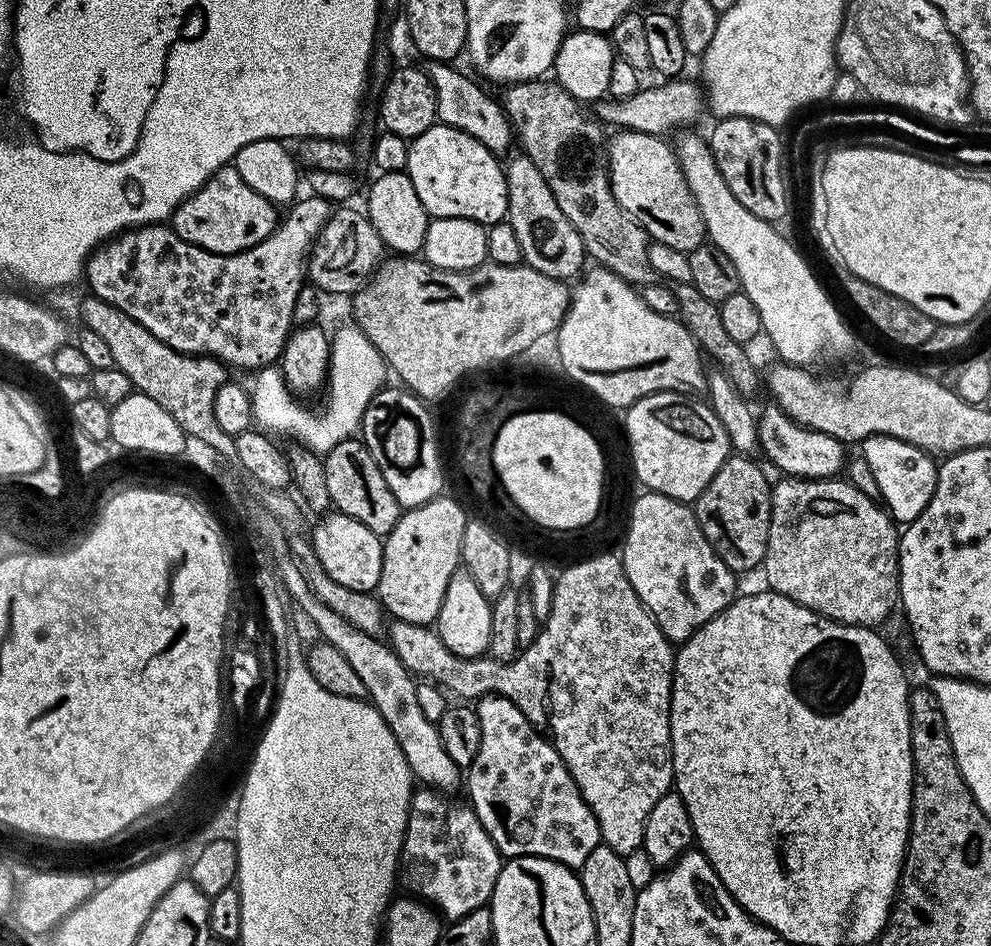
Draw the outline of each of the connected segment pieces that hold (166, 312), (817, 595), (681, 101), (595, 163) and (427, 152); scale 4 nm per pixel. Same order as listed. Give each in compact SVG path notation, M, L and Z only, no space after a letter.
M305 195L306 198L297 199L295 203L287 209L288 212L283 213L282 219L277 223L276 229L268 235L262 242L258 242L254 246L250 246L241 252L235 252L229 256L223 256L217 252L210 250L202 250L198 246L194 246L190 242L186 242L179 234L171 228L167 223L143 224L141 228L129 228L120 233L118 236L112 237L111 240L105 240L99 248L92 251L88 258L88 263L84 265L83 279L88 280L91 295L101 299L102 302L108 302L110 306L117 307L122 310L127 317L138 322L143 329L148 330L150 334L154 334L155 338L166 346L172 347L174 350L183 355L192 356L212 356L219 360L229 369L233 368L252 368L251 370L259 370L275 365L280 359L280 355L284 353L284 343L294 331L292 319L294 318L294 302L298 298L298 290L305 287L306 284L306 261L308 253L311 252L313 244L316 242L316 235L322 230L324 223L328 221L332 215L334 208L329 201L324 200L321 196Z
M784 478L772 489L772 513L770 514L770 538L768 539L768 549L764 555L764 562L762 565L762 573L768 579L767 587L771 591L782 594L786 598L790 598L794 602L798 602L802 606L806 606L811 610L811 612L817 612L818 615L826 617L828 620L837 620L839 624L856 624L860 628L870 628L875 629L876 624L880 624L888 615L892 612L892 607L895 609L897 607L900 598L900 542L898 539L898 528L894 523L891 516L888 515L887 511L877 501L866 498L866 494L862 494L862 490L855 488L852 483L848 481L847 478L833 478L830 480L805 480L803 478Z
M672 78L662 82L660 86L637 89L634 95L605 98L593 103L593 117L607 127L623 131L650 133L652 136L666 136L668 132L689 127L706 108L706 98L703 89L697 81L684 80L685 78Z
M537 78L509 85L501 95L501 107L511 122L517 141L521 142L523 153L542 171L542 176L550 186L554 200L561 207L562 214L570 219L570 224L582 238L585 255L601 268L617 274L635 288L657 283L656 271L650 266L647 231L635 219L625 214L613 196L608 176L608 152L603 127L588 114L582 113L581 103L573 98L554 80Z
M436 122L408 145L408 167L410 182L414 182L414 191L422 201L422 206L432 218L470 218L483 224L501 223L508 215L508 191L504 168L499 164L497 153L486 150L470 134L452 128L448 124Z

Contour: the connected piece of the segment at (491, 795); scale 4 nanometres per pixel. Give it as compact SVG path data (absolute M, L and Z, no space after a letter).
M484 696L482 699L475 701L474 707L478 714L478 726L482 726L482 746L478 746L478 754L474 754L474 762L466 770L466 792L468 788L469 798L467 797L467 799L470 801L470 807L478 814L478 822L482 822L486 834L490 834L490 838L496 844L501 857L537 856L538 858L546 858L564 864L573 870L579 870L586 862L586 858L590 858L590 850L597 848L602 841L598 830L598 822L594 818L590 806L586 806L586 802L582 798L570 770L562 762L558 750L554 750L554 746L549 744L543 735L536 731L533 724L526 718L526 714L522 714L522 710L518 710L518 706L514 706L514 702L510 702L505 696Z

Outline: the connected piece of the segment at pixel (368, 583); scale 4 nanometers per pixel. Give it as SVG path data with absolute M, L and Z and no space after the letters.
M332 510L312 528L311 555L318 558L322 570L338 582L338 586L347 586L349 590L375 593L382 578L382 558L384 557L384 540L374 530L354 522L346 514Z

